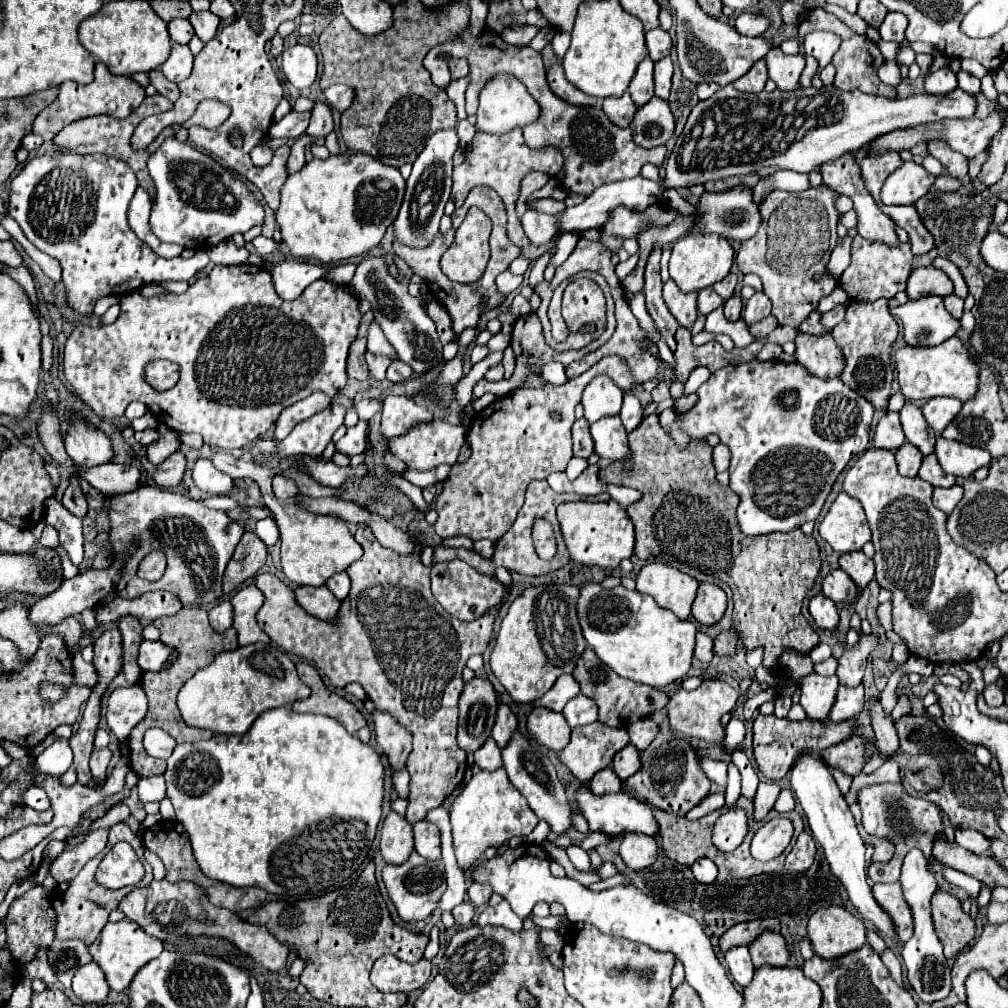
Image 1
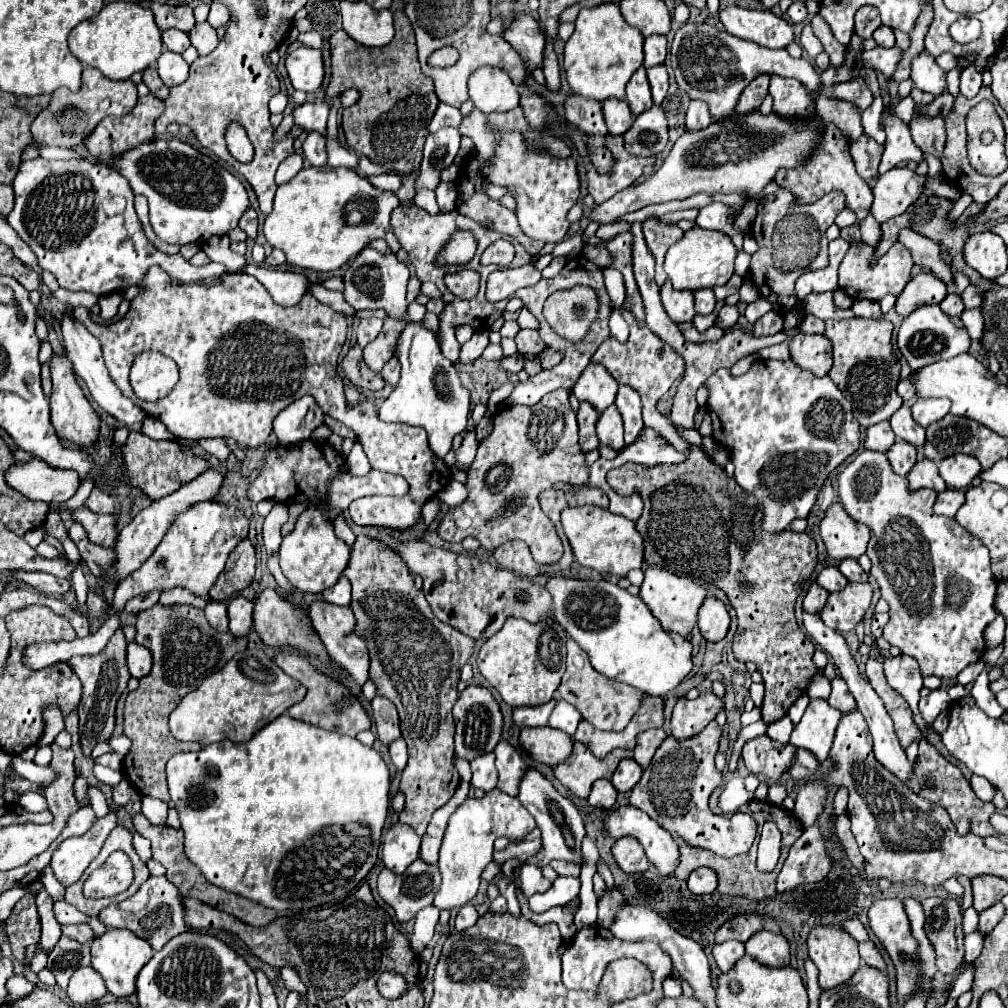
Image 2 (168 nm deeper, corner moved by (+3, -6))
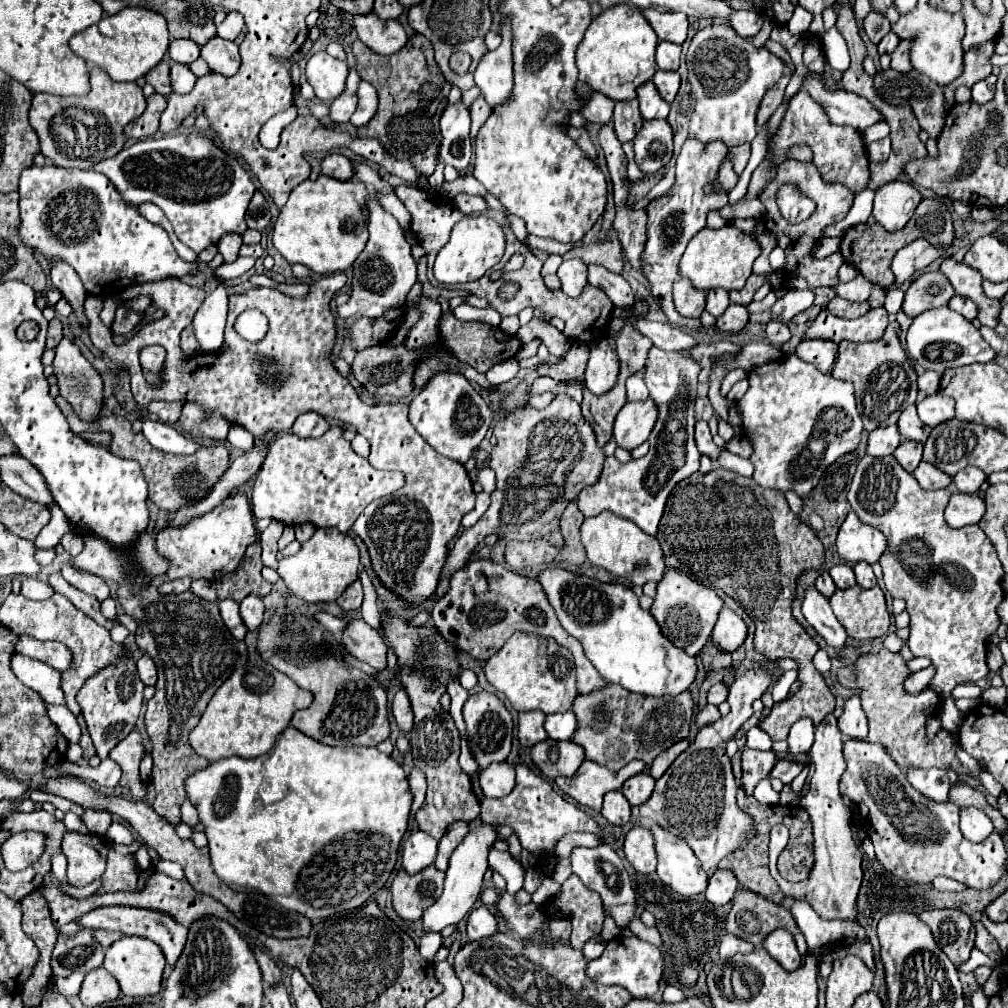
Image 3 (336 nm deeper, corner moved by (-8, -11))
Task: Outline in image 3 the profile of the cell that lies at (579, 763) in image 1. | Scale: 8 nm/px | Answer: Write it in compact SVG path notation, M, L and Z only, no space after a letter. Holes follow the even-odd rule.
M585 760L575 776L571 778L557 778L555 784L573 800L577 800L581 806L589 806L593 810L601 810L603 796L611 790L621 790L623 782L639 772L645 770L645 764L641 760L629 762L619 772L611 772L591 760Z

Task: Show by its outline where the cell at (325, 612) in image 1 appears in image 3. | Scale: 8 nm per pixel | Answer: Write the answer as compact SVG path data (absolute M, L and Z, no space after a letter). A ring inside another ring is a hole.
M365 620L349 622L341 642L345 650L351 652L351 656L355 656L357 660L371 664L377 670L387 668L387 644L379 636L379 632L373 630Z

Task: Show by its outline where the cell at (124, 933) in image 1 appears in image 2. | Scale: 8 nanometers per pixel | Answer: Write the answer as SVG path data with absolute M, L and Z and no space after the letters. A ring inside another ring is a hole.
M108 929L102 937L96 937L92 941L92 967L102 975L106 989L118 999L128 997L136 991L136 987L134 987L136 975L152 959L152 955L154 955L154 951L148 945L148 941L132 935L132 931L124 931L124 929Z

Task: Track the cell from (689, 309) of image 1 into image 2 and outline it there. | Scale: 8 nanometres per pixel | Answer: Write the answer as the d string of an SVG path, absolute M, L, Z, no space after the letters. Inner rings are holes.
M666 281L660 287L660 293L662 293L662 305L664 305L668 317L674 323L692 321L692 317L696 315L694 313L694 295L692 295L692 291L676 291L672 287L672 283Z

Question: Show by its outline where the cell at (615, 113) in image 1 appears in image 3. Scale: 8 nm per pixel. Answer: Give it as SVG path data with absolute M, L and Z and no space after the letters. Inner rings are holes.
M625 100L615 104L615 114L613 114L613 130L619 142L631 142L641 128L643 118L639 114L639 104L637 100Z

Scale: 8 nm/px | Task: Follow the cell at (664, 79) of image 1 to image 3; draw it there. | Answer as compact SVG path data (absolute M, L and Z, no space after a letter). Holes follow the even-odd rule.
M657 70L653 76L653 84L657 86L657 90L665 102L673 102L673 98L677 96L677 90L679 90L679 72Z

